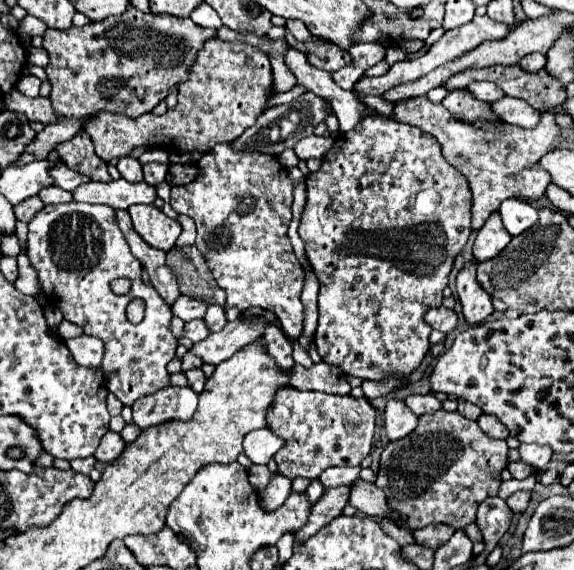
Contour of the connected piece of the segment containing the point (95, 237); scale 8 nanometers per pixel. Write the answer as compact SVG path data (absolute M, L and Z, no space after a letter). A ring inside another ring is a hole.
M79 202L45 206L29 222L27 254L49 304L59 308L65 320L81 326L85 334L105 342L103 372L107 374L107 388L125 406L169 386L165 366L177 348L177 338L169 330L173 314L155 288L143 284L143 266L127 246L117 226L115 210L105 204ZM117 278L129 278L131 282L131 290L123 296L111 290L111 282ZM133 298L145 300L145 318L139 324L127 322L125 316L125 308Z

